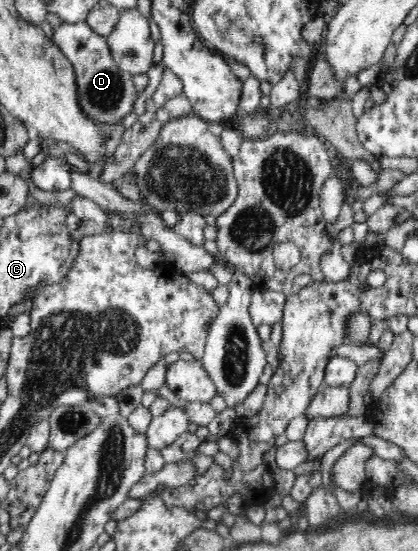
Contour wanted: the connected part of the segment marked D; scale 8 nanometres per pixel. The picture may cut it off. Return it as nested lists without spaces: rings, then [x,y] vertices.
[[[87,21],[77,24],[63,22],[55,30],[53,41],[59,45],[67,59],[73,63],[80,106],[94,120],[102,122],[102,125],[115,124],[122,122],[124,118],[133,112],[134,104],[139,94],[135,89],[132,74],[122,71],[113,60],[106,36],[101,36],[93,31],[93,28],[91,28]]]

